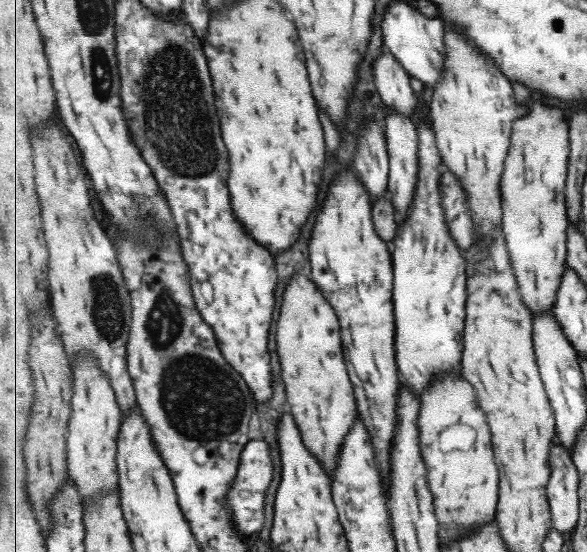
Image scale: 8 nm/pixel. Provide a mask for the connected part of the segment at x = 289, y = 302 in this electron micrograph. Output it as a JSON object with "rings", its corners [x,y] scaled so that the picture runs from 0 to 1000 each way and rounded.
{"rings":[[[523,489],[499,495],[477,562],[472,623],[492,743],[503,752],[520,804],[567,864],[610,746],[603,696],[588,656],[579,574]]]}

